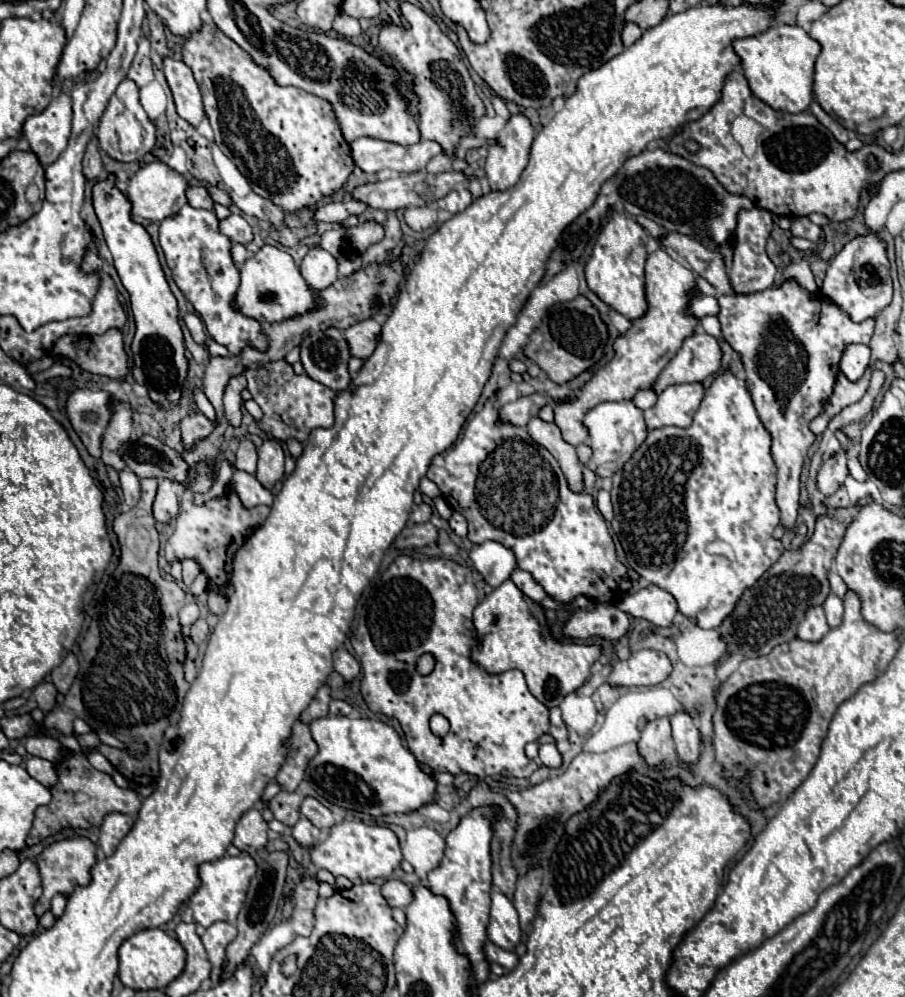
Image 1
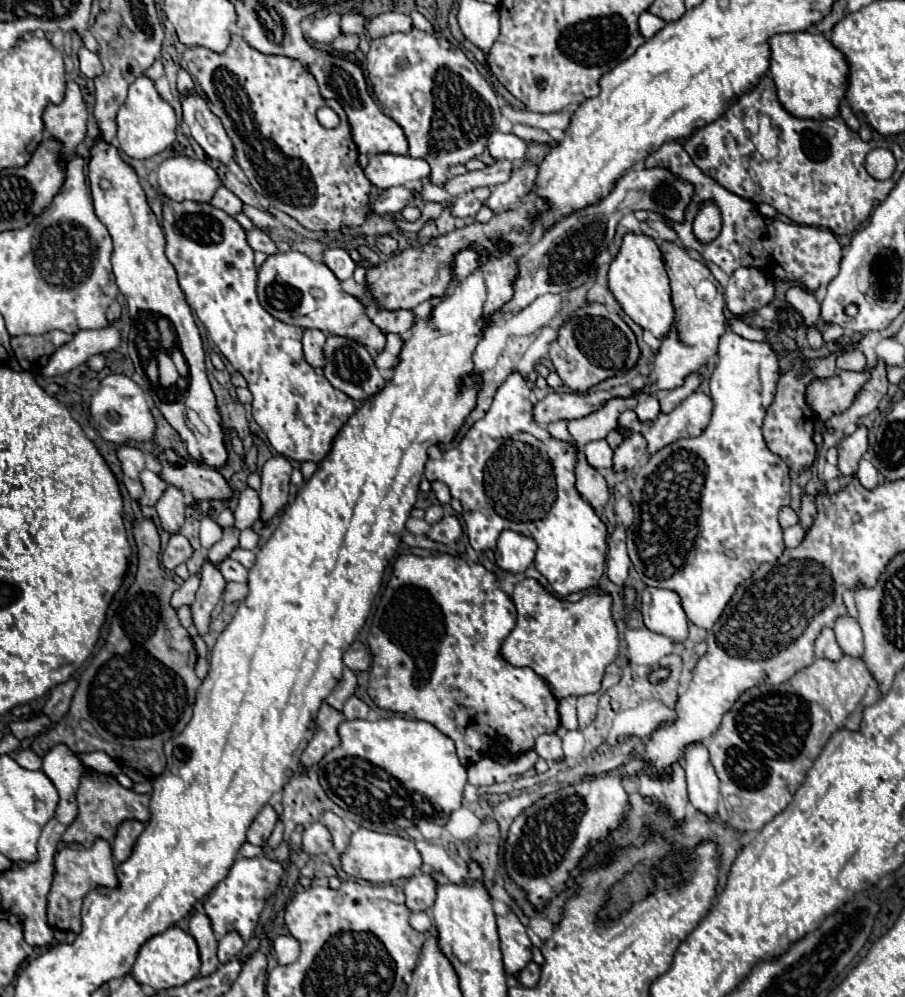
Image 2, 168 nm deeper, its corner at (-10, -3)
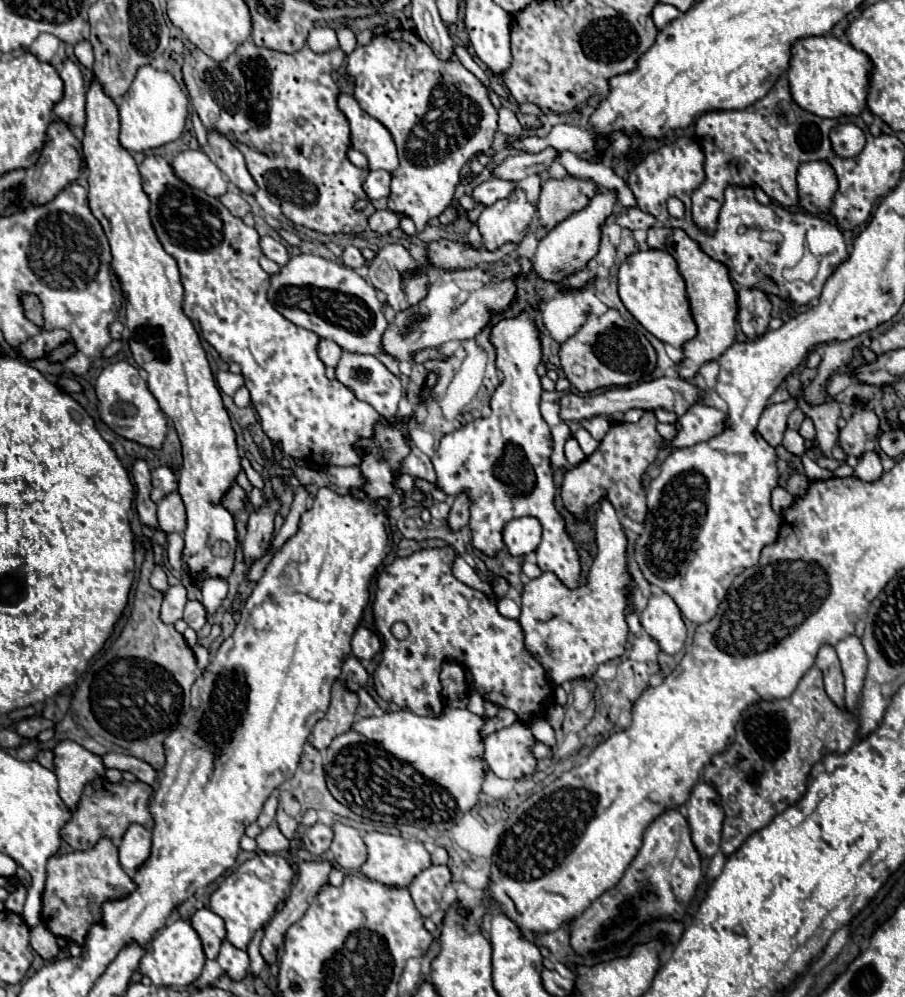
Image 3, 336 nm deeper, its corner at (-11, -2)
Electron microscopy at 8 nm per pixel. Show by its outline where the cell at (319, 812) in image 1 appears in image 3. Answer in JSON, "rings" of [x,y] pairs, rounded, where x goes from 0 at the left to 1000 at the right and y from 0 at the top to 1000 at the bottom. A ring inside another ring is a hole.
{"rings":[[[370,824],[368,835],[370,835],[366,847],[368,865],[381,873],[397,873],[399,867],[403,867],[403,859],[406,859],[406,851],[397,832]]]}

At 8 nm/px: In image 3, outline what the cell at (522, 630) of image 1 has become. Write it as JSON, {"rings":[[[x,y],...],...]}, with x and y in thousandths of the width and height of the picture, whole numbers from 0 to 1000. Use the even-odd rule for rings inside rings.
{"rings":[[[666,502],[657,514],[657,538],[660,538],[660,558],[651,570],[646,586],[631,592],[611,574],[600,574],[596,580],[587,582],[576,596],[573,626],[580,636],[580,648],[585,654],[589,654],[591,662],[602,672],[607,672],[615,688],[620,688],[627,682],[635,682],[640,678],[655,678],[662,666],[684,660],[691,654],[691,646],[695,638],[691,612],[697,596],[697,574],[693,566],[693,538],[688,534],[682,512],[671,502]],[[604,648],[611,650],[611,658],[604,656]]]}

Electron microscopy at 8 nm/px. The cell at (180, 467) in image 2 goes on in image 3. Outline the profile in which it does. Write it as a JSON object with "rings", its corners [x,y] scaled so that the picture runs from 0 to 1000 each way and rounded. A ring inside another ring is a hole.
{"rings":[[[257,485],[255,491],[246,497],[246,508],[255,514],[255,516],[264,516],[271,510],[271,491],[264,485]]]}

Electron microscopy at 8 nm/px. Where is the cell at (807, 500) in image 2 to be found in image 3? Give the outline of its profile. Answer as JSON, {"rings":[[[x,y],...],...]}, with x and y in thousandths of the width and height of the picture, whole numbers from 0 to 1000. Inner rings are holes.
{"rings":[[[876,473],[876,475],[870,479],[870,489],[872,489],[872,493],[874,493],[878,499],[883,499],[883,497],[887,497],[887,495],[892,493],[892,485],[894,485],[894,481],[892,481],[892,477],[885,475],[885,473]]]}

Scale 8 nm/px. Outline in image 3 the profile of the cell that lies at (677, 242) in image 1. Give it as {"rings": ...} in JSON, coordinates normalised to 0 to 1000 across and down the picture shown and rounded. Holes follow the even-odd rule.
{"rings":[[[693,209],[691,217],[702,225],[702,229],[708,229],[708,231],[717,231],[724,225],[724,219],[706,209]]]}

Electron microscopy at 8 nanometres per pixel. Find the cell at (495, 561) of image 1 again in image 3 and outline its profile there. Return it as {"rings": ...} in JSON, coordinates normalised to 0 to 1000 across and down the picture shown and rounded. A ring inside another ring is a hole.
{"rings":[[[589,518],[569,520],[558,528],[558,546],[567,558],[580,558],[593,552],[598,544],[598,526]]]}

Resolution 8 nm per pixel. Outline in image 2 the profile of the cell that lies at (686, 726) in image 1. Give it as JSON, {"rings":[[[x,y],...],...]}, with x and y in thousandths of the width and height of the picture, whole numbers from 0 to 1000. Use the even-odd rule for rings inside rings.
{"rings":[[[776,745],[758,747],[756,751],[756,771],[760,781],[760,799],[767,811],[789,817],[793,801],[793,779],[787,771],[782,751]]]}

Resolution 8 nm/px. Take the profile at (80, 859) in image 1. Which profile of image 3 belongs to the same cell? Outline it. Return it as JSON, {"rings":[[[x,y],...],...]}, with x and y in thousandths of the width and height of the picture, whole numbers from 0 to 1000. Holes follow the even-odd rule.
{"rings":[[[114,839],[101,853],[87,853],[70,859],[63,857],[54,861],[45,923],[61,939],[92,949],[98,931],[112,923],[112,907],[116,903],[138,901],[149,891],[151,887],[131,867],[127,847]]]}

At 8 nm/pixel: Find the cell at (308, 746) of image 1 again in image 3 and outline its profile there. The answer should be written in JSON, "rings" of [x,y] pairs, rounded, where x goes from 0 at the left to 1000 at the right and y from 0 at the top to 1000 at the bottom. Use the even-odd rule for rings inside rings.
{"rings":[[[377,682],[368,686],[366,692],[366,708],[361,716],[348,726],[344,736],[344,746],[350,752],[359,752],[372,736],[379,736],[388,730],[394,712],[394,696],[386,694]]]}

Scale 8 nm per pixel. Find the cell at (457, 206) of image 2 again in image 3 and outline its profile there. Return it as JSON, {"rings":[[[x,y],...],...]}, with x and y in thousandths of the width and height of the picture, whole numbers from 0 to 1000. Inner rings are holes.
{"rings":[[[543,179],[543,181],[529,185],[529,187],[523,191],[523,199],[525,199],[529,205],[543,207],[543,205],[547,205],[549,201],[562,197],[562,193],[569,193],[571,189],[573,189],[571,183],[562,183],[562,181],[554,181],[554,179]]]}

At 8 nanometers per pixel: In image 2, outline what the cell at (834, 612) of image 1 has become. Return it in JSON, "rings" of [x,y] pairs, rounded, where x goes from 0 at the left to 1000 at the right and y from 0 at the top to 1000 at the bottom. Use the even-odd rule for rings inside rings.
{"rings":[[[939,617],[926,619],[922,625],[922,635],[924,635],[926,647],[930,649],[933,655],[937,655],[941,659],[952,659],[952,655],[955,655],[952,631],[944,619],[939,619]]]}

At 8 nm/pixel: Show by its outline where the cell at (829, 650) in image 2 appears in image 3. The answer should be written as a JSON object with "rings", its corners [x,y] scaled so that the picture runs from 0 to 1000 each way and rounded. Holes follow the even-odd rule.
{"rings":[[[907,648],[905,656],[901,660],[901,668],[909,674],[914,698],[920,702],[920,706],[925,710],[934,710],[934,706],[931,706],[931,698],[934,698],[931,676],[929,676],[929,666],[927,666],[923,650],[920,648]]]}

